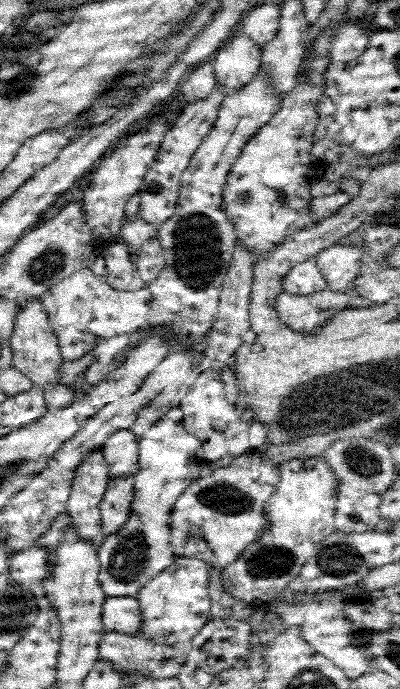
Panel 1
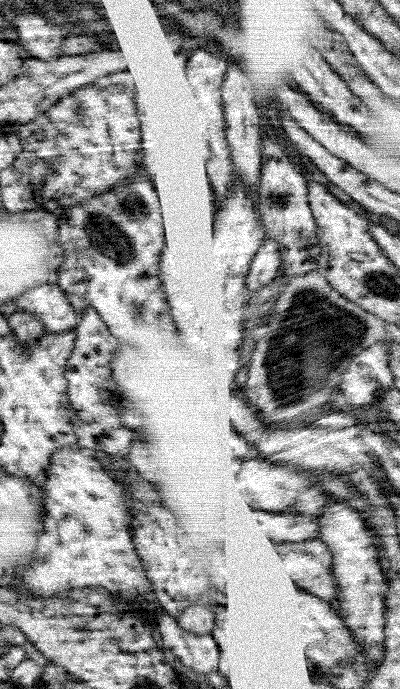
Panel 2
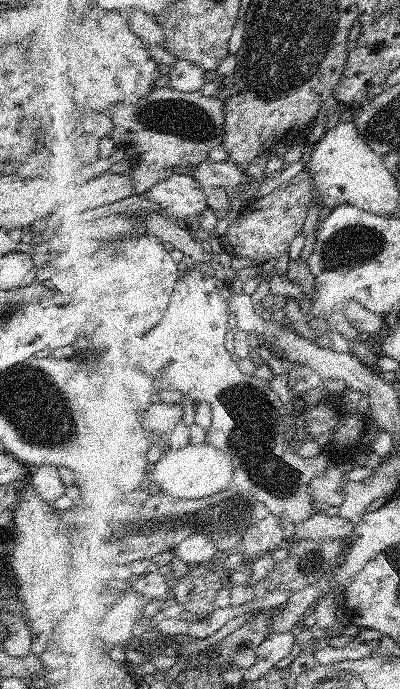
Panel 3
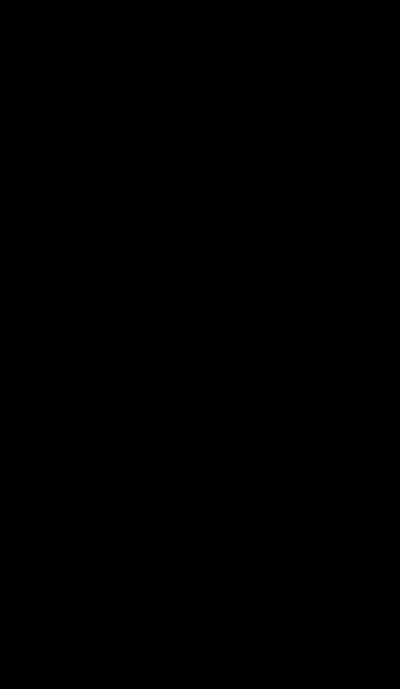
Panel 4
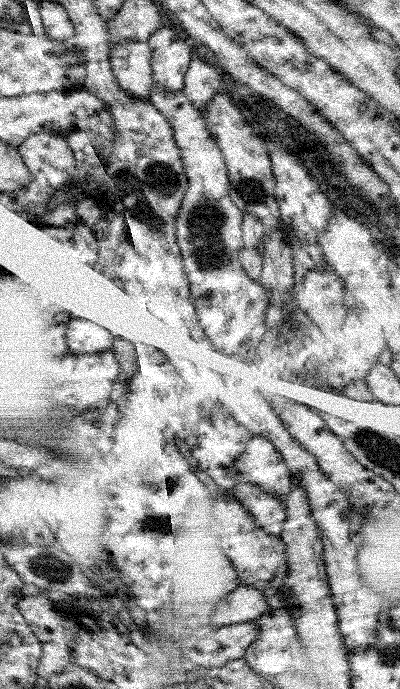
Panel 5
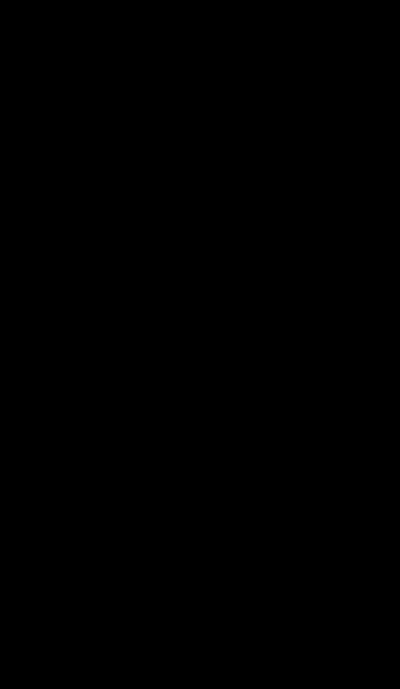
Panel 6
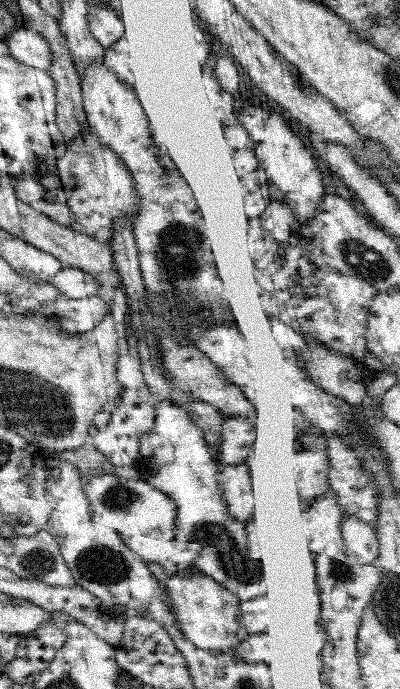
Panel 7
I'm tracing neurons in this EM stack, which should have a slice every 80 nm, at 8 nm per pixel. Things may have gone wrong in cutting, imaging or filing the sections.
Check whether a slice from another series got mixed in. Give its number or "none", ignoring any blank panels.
3

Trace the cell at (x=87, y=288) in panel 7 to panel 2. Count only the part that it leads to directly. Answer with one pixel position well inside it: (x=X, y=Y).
(x=49, y=301)

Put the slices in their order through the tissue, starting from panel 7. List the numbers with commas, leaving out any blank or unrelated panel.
7, 1, 5, 2

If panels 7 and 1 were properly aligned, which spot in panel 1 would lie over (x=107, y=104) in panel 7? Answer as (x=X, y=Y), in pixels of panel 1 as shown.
(x=261, y=95)

